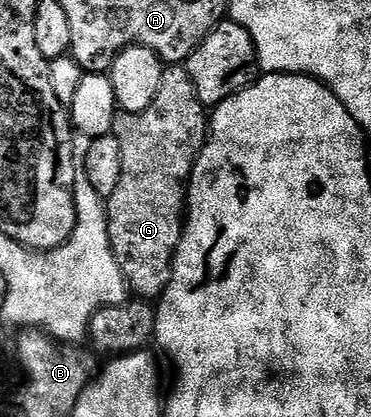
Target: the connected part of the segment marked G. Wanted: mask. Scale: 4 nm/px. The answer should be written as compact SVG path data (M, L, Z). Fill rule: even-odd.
M170 64L165 67L160 80L160 92L156 92L156 100L144 108L139 114L119 112L114 117L114 138L120 140L120 160L124 160L124 168L120 172L120 184L116 184L116 192L106 199L106 215L108 216L108 240L112 244L112 252L116 256L116 264L120 264L120 272L124 276L129 293L142 300L157 300L166 291L170 283L170 267L174 264L174 253L182 239L184 211L186 209L186 188L190 181L190 173L198 153L206 142L208 129L208 110L196 96L196 88L188 76L185 65Z

